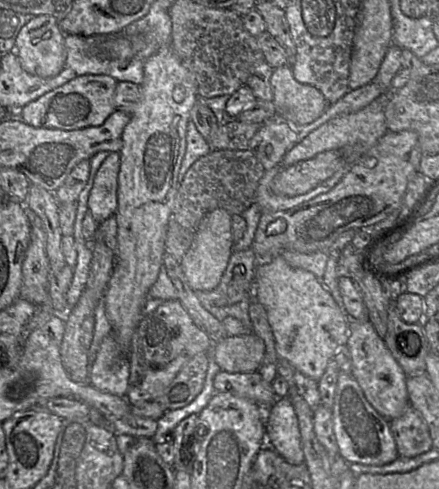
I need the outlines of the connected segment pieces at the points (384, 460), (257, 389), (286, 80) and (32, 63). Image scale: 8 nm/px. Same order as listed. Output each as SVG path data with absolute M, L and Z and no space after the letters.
M341 370L332 415L339 454L348 463L382 466L400 457L390 420L372 407L356 379L350 373Z
M220 370L215 375L213 384L216 392L231 393L261 407L271 407L278 398L272 384L266 382L258 371L231 373Z
M289 64L274 70L271 86L277 114L295 127L313 122L330 106L317 88L294 78Z
M52 15L35 16L20 30L14 52L22 68L42 78L58 75L67 58L65 34Z

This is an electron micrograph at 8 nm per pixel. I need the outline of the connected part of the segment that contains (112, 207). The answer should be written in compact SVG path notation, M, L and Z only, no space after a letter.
M111 152L98 169L88 198L88 209L101 223L113 216L118 206L120 152Z

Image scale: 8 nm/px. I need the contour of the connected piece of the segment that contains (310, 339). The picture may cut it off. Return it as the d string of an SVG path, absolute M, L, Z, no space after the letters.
M278 255L269 263L259 264L256 267L253 297L257 298L266 310L278 357L289 361L296 371L318 382L326 371L329 361L346 345L349 336L349 317L324 287L324 280L307 270L291 267L282 255Z

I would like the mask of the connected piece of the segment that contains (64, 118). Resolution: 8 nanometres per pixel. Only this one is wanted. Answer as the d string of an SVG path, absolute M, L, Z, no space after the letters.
M82 75L64 85L45 93L21 109L11 112L11 116L21 118L34 127L61 130L76 130L89 126L100 126L116 110L114 93L118 81L109 75Z

